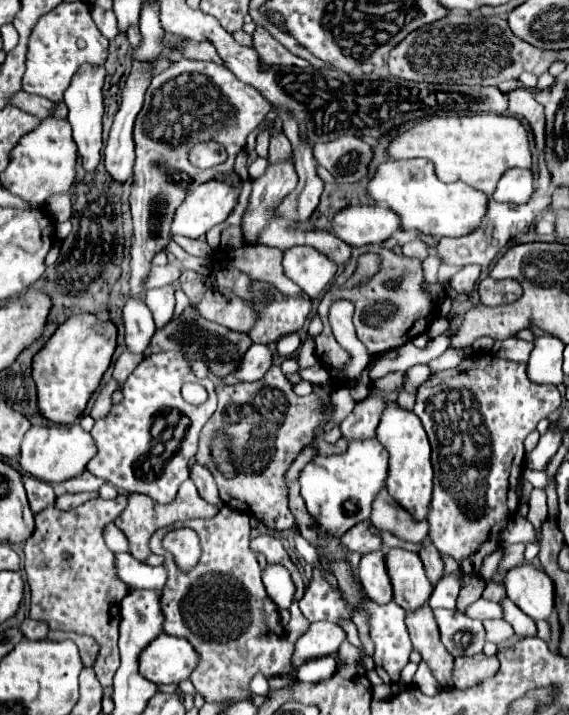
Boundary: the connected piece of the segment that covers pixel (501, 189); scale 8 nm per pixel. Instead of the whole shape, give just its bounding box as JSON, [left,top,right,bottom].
[492,168,534,204]

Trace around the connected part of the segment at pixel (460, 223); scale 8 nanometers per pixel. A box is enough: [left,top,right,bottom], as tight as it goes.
[366,160,486,236]

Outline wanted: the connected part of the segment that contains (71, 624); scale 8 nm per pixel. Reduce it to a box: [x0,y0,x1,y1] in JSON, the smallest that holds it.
[24,494,130,686]

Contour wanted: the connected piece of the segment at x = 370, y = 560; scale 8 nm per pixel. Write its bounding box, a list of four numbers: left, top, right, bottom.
[358,550,392,604]

